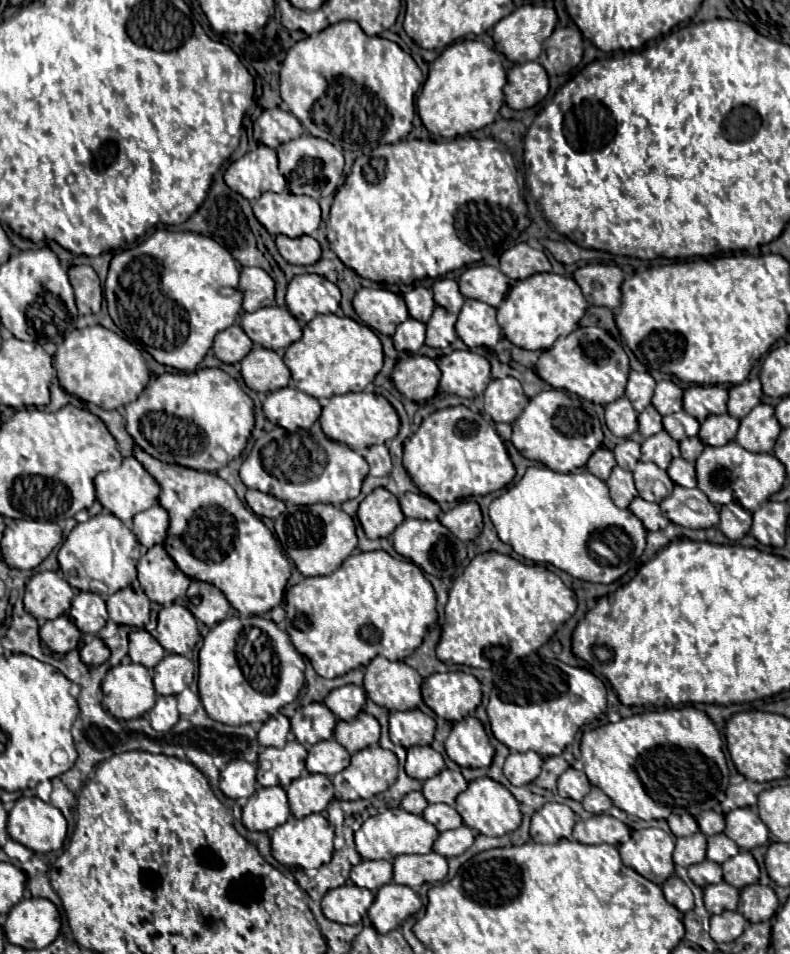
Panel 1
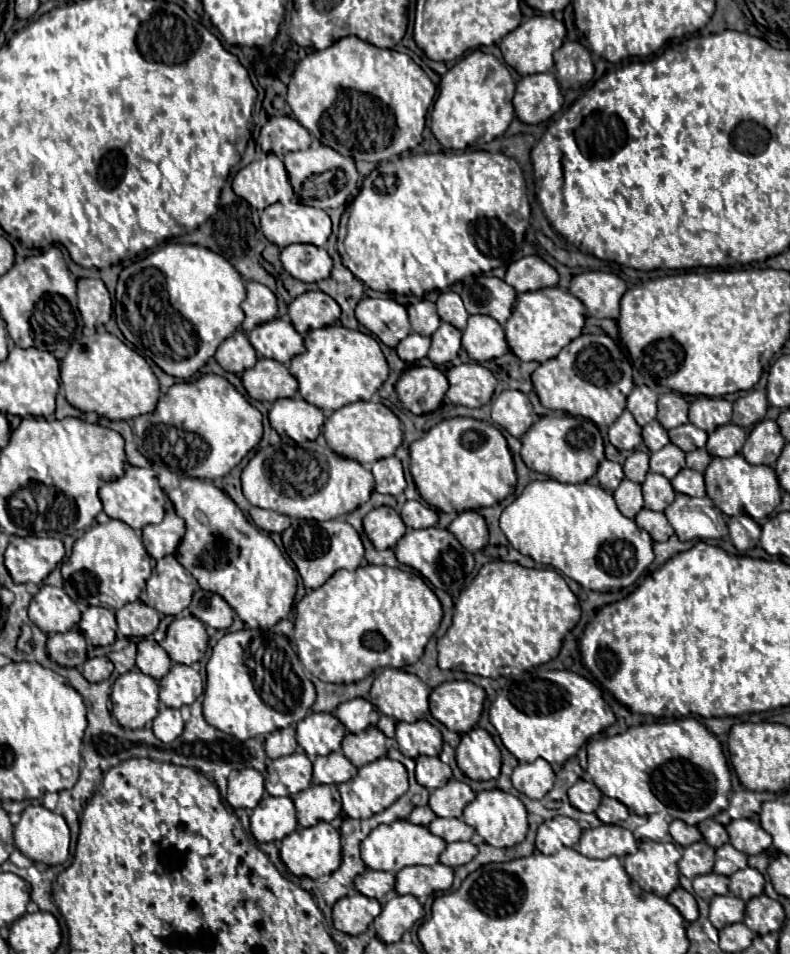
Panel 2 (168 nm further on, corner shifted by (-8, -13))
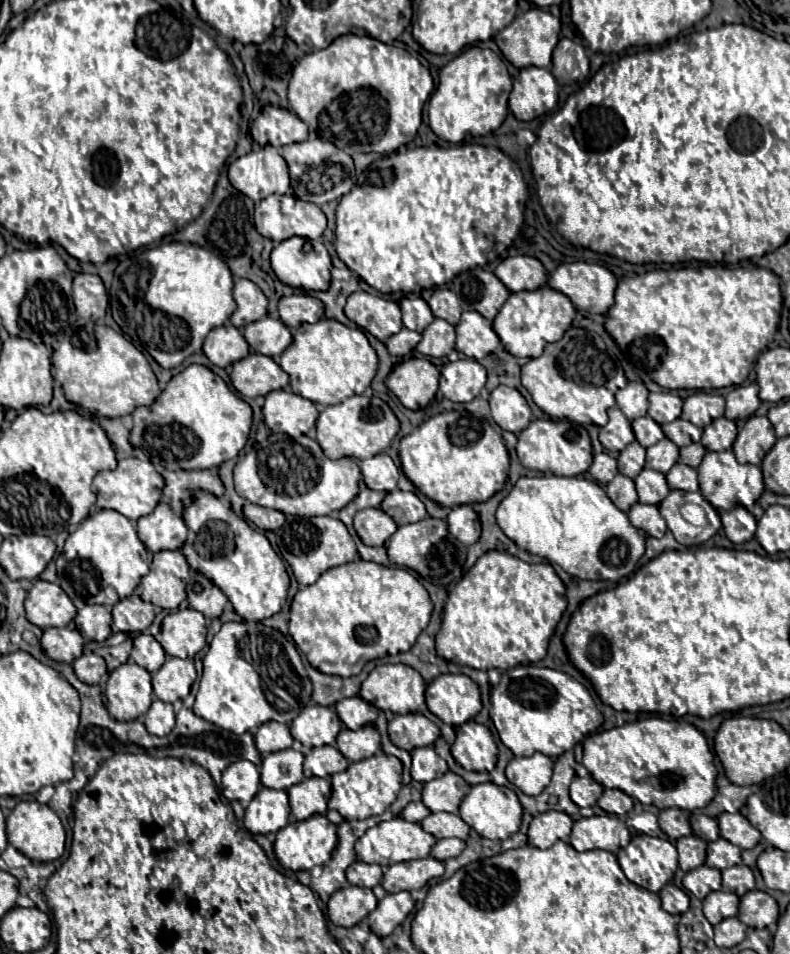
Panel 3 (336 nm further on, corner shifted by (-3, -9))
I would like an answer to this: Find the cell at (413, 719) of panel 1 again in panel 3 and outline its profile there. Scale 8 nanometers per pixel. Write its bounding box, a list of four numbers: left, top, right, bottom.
[389,713,439,751]

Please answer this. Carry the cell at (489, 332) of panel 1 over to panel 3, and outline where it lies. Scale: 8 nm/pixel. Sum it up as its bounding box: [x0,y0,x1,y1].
[455,311,499,361]

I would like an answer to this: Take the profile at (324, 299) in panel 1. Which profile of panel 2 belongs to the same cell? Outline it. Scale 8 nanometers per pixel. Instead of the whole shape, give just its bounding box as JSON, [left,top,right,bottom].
[288,291,340,335]

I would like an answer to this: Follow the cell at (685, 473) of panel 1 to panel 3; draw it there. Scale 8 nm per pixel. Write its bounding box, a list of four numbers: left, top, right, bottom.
[667,463,699,491]

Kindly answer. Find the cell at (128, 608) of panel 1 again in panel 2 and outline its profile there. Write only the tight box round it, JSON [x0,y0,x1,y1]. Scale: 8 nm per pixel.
[116,599,160,637]

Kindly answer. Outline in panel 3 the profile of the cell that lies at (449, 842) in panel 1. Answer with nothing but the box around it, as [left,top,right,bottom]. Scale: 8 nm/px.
[431,839,465,861]

